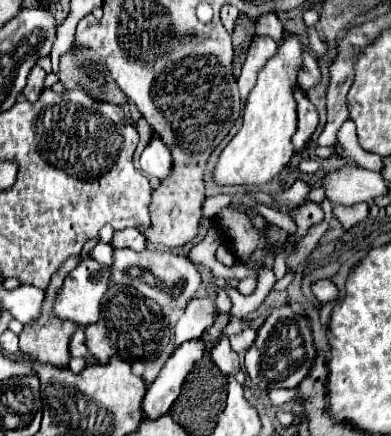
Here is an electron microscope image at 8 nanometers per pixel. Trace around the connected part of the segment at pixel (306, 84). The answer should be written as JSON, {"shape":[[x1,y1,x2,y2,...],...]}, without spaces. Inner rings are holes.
{"shape":[[306,51,306,57,304,57,304,63,302,63,302,73,298,77,298,83,300,83,300,89,304,93,308,93,310,89,314,89,318,83,320,83,320,67,318,67,318,61]]}

